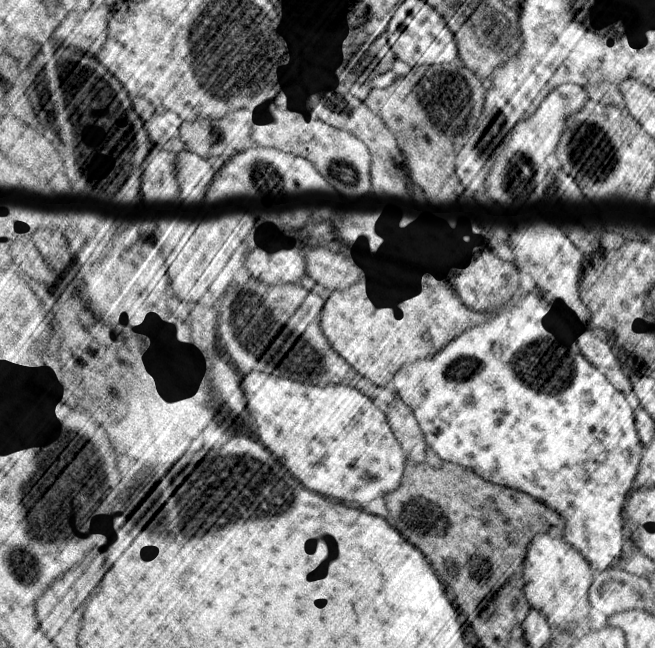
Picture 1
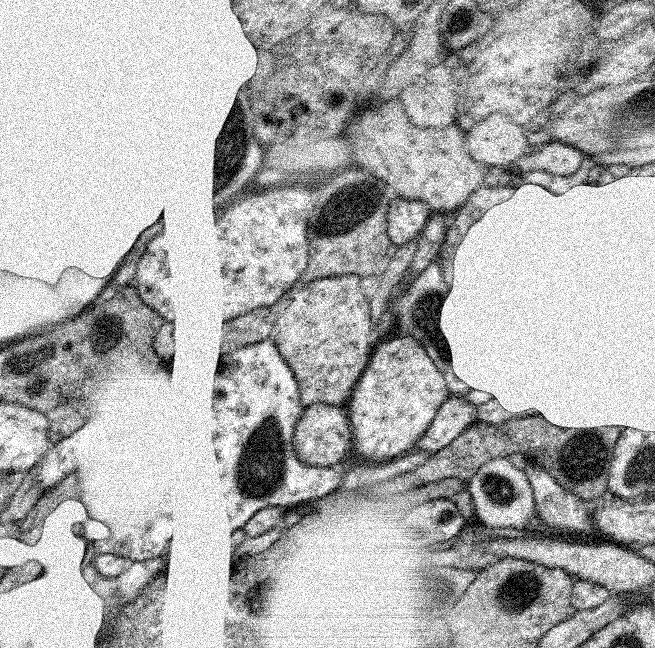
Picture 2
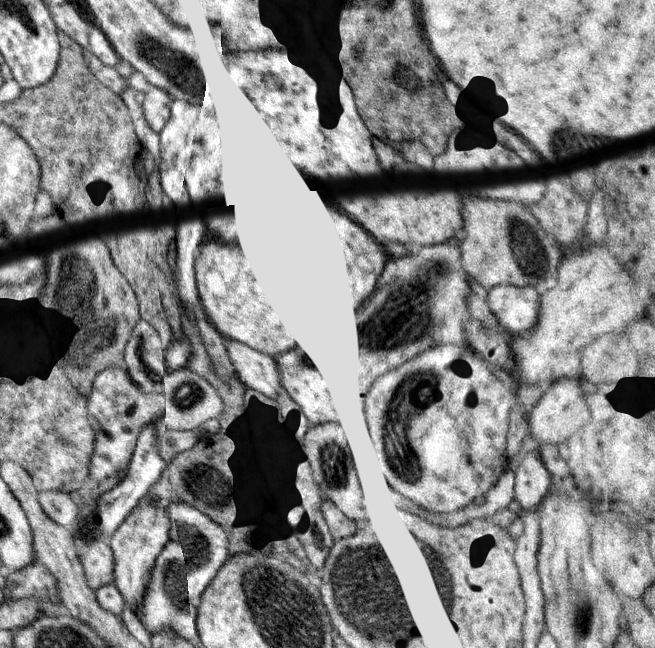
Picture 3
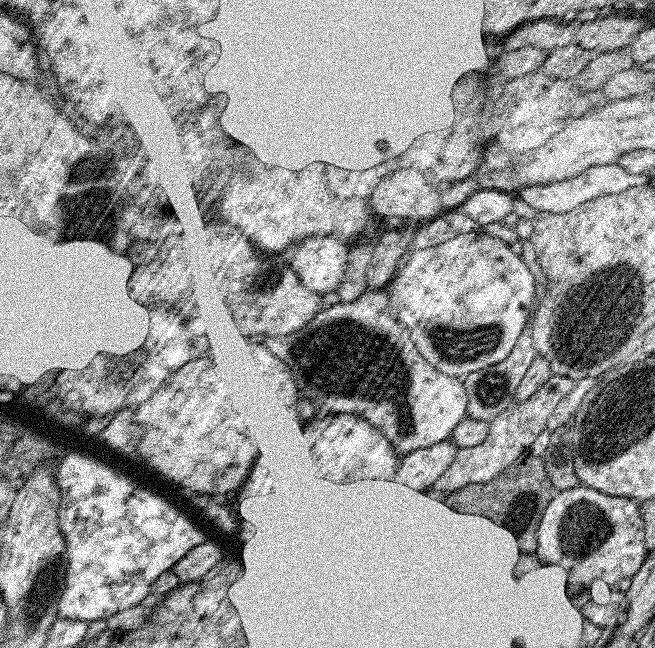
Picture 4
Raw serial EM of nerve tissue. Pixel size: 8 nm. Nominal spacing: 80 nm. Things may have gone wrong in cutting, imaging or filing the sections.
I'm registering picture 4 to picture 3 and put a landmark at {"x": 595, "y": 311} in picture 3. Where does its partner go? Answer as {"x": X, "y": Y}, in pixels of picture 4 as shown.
{"x": 309, "y": 194}

